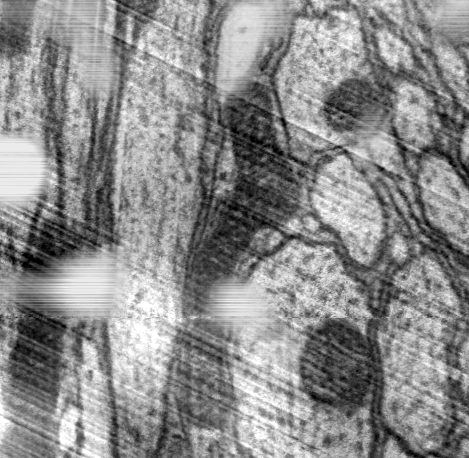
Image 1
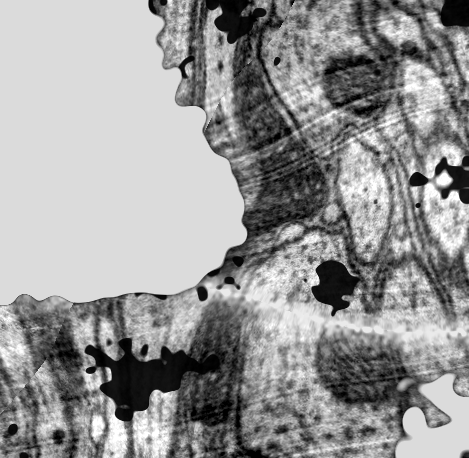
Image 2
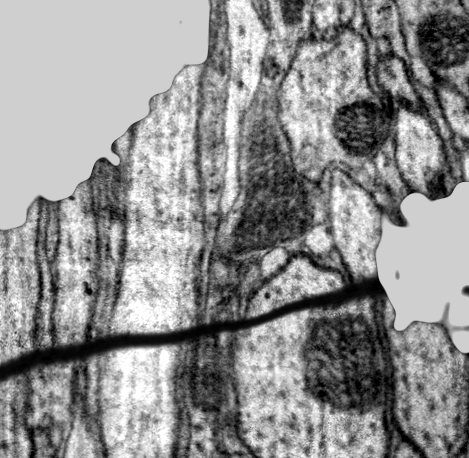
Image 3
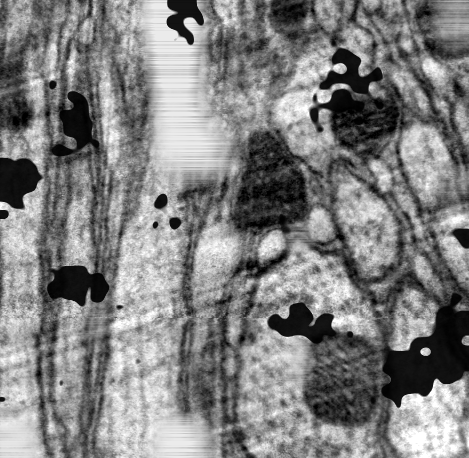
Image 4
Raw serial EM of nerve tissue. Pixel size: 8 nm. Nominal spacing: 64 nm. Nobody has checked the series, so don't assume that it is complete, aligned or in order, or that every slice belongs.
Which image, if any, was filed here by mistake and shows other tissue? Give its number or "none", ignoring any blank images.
none

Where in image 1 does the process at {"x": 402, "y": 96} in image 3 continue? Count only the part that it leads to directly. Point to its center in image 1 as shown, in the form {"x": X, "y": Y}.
{"x": 392, "y": 51}

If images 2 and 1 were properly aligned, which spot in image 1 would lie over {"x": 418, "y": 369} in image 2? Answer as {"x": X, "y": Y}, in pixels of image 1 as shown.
{"x": 397, "y": 373}

